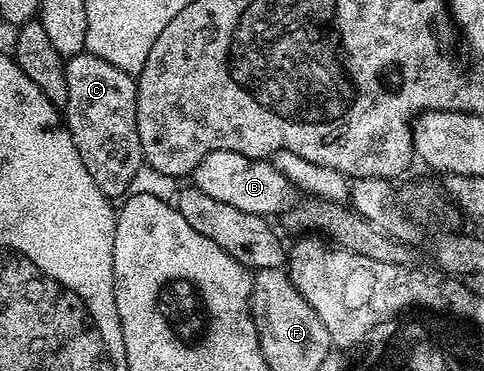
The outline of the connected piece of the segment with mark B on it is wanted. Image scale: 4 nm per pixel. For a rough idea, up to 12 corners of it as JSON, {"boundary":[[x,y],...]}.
{"boundary":[[211,149],[192,180],[204,195],[271,215],[291,179],[269,160]]}

